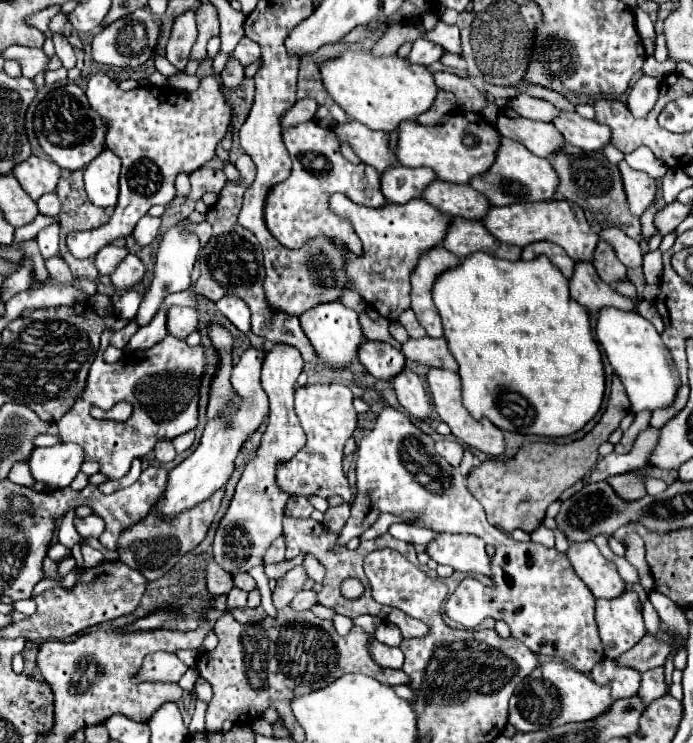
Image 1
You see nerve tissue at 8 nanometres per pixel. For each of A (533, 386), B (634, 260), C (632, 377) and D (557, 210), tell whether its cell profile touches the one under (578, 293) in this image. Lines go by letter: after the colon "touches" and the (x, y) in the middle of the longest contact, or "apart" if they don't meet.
A: touches (576, 300)
B: apart
C: touches (616, 309)
D: touches (584, 262)

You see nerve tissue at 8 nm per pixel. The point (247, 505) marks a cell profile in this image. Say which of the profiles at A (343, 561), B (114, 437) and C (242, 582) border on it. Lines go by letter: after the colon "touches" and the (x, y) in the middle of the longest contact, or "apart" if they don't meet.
A: touches (282, 525)
B: apart
C: touches (236, 574)

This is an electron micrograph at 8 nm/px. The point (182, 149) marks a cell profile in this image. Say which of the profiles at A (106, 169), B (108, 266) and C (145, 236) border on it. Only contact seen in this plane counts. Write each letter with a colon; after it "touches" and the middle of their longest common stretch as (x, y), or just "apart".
A: touches (119, 173)
B: touches (102, 247)
C: touches (138, 221)

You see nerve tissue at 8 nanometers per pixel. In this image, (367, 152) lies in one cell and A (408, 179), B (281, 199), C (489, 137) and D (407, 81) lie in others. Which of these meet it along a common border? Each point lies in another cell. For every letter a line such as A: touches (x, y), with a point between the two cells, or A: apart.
A: touches (390, 168)
B: touches (370, 165)
C: touches (397, 156)
D: touches (368, 127)

